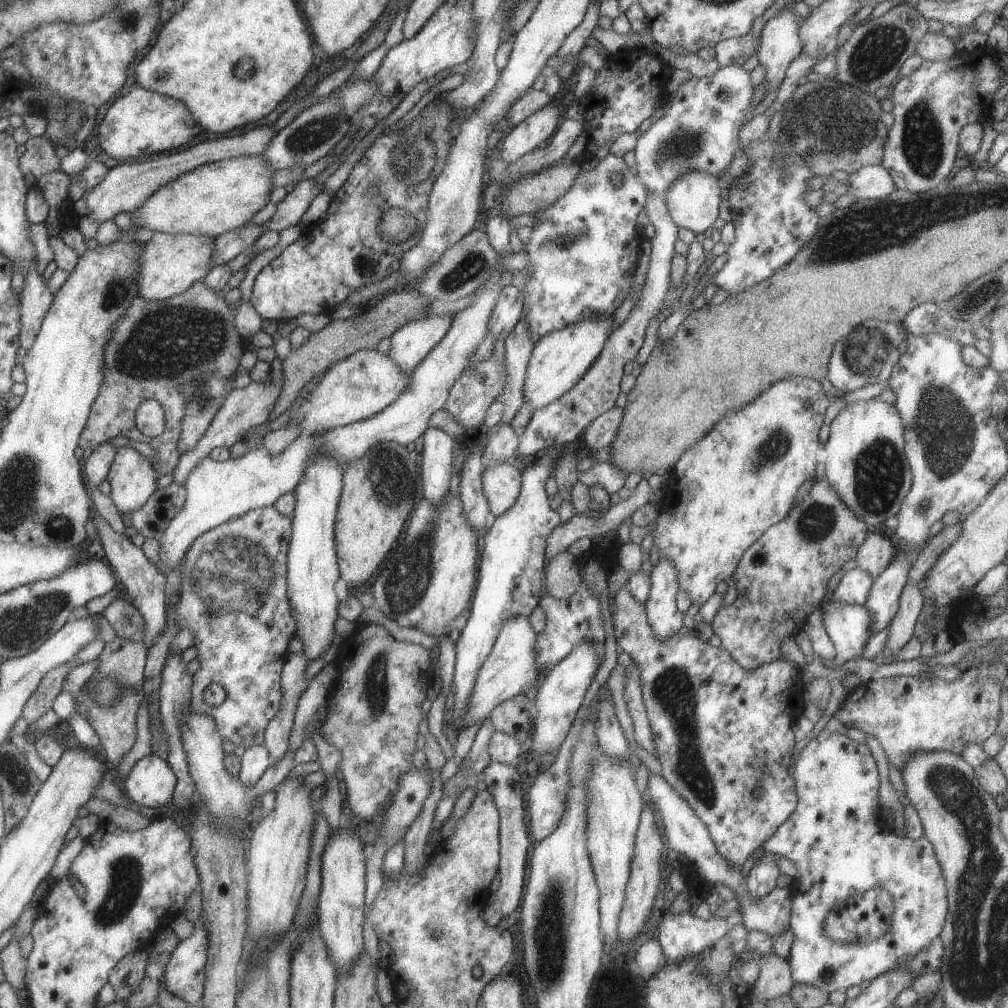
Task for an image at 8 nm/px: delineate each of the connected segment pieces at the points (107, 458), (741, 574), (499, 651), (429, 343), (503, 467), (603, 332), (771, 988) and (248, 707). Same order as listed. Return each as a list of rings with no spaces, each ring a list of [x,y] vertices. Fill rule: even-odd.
[[[105,440],[96,446],[87,460],[81,464],[89,491],[96,489],[105,480],[115,458],[115,452],[117,452],[117,448],[113,447],[110,440]]]
[[[825,478],[815,481],[810,490],[801,496],[801,500],[787,511],[786,517],[777,522],[777,524],[767,528],[767,530],[765,530],[765,532],[763,532],[763,534],[761,534],[761,536],[759,536],[759,538],[757,538],[757,540],[755,540],[741,555],[732,574],[736,588],[735,600],[733,600],[731,604],[719,608],[717,612],[715,612],[715,616],[713,616],[710,624],[715,636],[719,637],[720,646],[723,647],[723,650],[728,652],[729,656],[745,670],[753,670],[753,668],[757,668],[757,666],[769,664],[769,662],[773,662],[773,660],[777,660],[777,658],[782,658],[781,650],[779,650],[779,642],[781,642],[785,636],[794,636],[804,626],[807,615],[820,607],[821,602],[827,598],[829,593],[827,589],[829,578],[831,578],[831,576],[835,574],[835,570],[839,570],[847,560],[856,557],[857,549],[860,544],[863,543],[863,540],[865,540],[868,532],[869,530],[866,524],[854,518],[853,512],[850,512],[849,508],[841,502],[841,498],[833,492],[831,484],[829,484]]]
[[[516,615],[509,622],[501,625],[491,652],[485,657],[483,664],[477,670],[473,692],[471,692],[467,708],[465,708],[461,731],[473,726],[476,722],[487,719],[491,709],[504,700],[535,686],[535,682],[537,682],[535,652],[533,652],[535,638],[537,638],[537,633],[533,632],[528,616]]]
[[[428,315],[423,320],[409,320],[390,336],[389,358],[395,366],[411,374],[425,355],[447,334],[453,315]]]
[[[508,463],[485,464],[481,470],[481,490],[493,516],[503,514],[519,494],[521,473]]]
[[[597,314],[541,336],[531,351],[523,381],[522,404],[532,411],[563,396],[589,370],[612,329],[613,314]]]
[[[773,949],[766,953],[755,953],[759,961],[759,972],[756,982],[751,987],[751,994],[755,1000],[774,1000],[777,996],[787,995],[794,980],[790,975],[790,966]]]
[[[273,505],[263,508],[255,508],[245,512],[237,518],[229,518],[225,523],[221,523],[215,529],[205,531],[200,534],[187,549],[185,553],[185,566],[183,572],[179,576],[179,594],[173,594],[173,616],[175,616],[175,624],[181,628],[187,628],[193,634],[193,644],[197,650],[196,658],[199,660],[199,668],[192,674],[192,685],[190,688],[190,706],[197,712],[209,716],[215,726],[217,732],[222,740],[227,740],[237,746],[241,744],[245,749],[249,746],[264,744],[264,730],[269,720],[277,714],[279,704],[281,704],[281,689],[280,689],[280,672],[285,662],[285,656],[289,653],[288,644],[291,638],[296,636],[296,624],[294,618],[291,616],[291,608],[289,600],[286,595],[286,556],[288,551],[288,542],[291,536],[291,519],[287,516],[279,514]],[[211,682],[219,684],[224,692],[225,698],[218,706],[208,706],[203,699],[203,689]]]

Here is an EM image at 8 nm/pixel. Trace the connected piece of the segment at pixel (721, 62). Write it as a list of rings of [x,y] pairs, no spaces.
[[[751,32],[740,37],[733,37],[718,42],[713,47],[714,58],[719,67],[742,66],[753,54],[755,46],[760,45],[760,37],[757,39]]]

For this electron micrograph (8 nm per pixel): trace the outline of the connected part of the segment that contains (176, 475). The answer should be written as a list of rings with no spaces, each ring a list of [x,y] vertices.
[[[276,357],[269,363],[267,380],[263,380],[263,382],[251,381],[245,388],[231,389],[231,392],[225,397],[223,404],[221,404],[219,410],[217,410],[212,421],[209,423],[205,434],[199,438],[197,446],[193,446],[193,450],[183,452],[183,454],[179,455],[177,464],[172,470],[173,481],[177,482],[177,484],[184,484],[185,478],[187,478],[187,472],[193,466],[197,466],[201,458],[208,456],[213,448],[229,448],[235,442],[242,442],[247,431],[255,428],[259,424],[263,424],[267,420],[269,413],[273,410],[273,406],[275,406],[275,400],[277,400],[278,394],[281,394],[281,388],[283,388],[282,368],[282,362]]]

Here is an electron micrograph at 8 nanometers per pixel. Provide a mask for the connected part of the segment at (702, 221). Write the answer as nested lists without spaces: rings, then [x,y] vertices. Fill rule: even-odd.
[[[691,170],[685,172],[683,176],[675,178],[671,186],[665,190],[665,206],[669,212],[669,218],[679,228],[686,228],[693,233],[702,233],[711,228],[715,218],[717,218],[717,206],[719,206],[720,186],[718,178],[701,172],[701,170]]]

